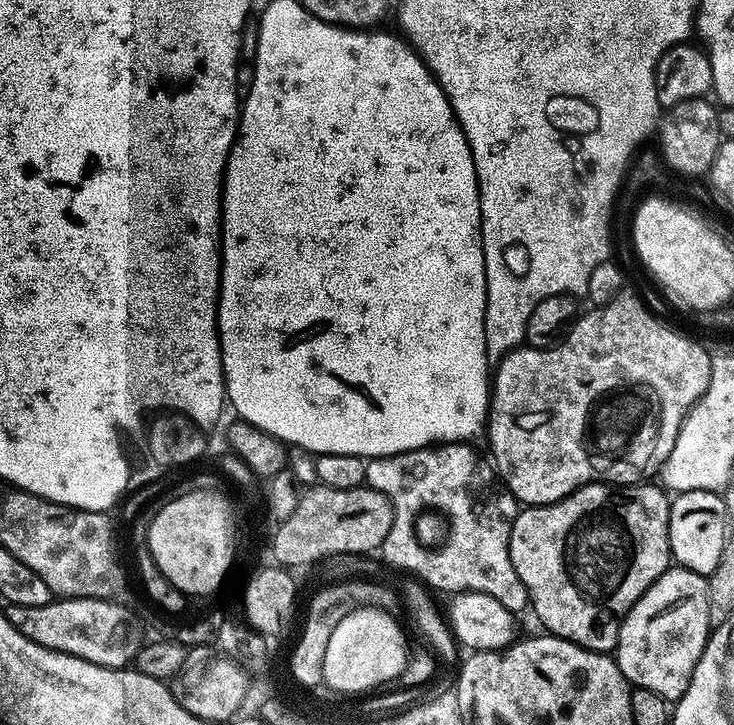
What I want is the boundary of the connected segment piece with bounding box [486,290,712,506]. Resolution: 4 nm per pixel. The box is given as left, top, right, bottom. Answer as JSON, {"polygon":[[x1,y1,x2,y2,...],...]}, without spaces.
{"polygon":[[631,290,619,292,608,304,588,311,592,312,585,316,583,313,555,346,521,346,497,365,498,372,495,371,490,386,486,437,492,446,491,459,499,479,521,505,553,504,589,483,588,460,580,452,580,428,584,428,584,408,588,408,592,392,600,392,600,388,608,388,616,380,648,380,660,392,660,400,664,400,664,452,671,452,684,417,707,389,712,357,702,348,700,340,691,340,663,324]]}

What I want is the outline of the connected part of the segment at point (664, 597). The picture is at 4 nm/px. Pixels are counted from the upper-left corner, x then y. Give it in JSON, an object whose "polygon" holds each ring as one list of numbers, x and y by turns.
{"polygon":[[670,566,649,586,646,594,642,594,642,598,634,602,634,606,622,622,614,649,616,665,622,670,632,688,654,690,654,694,669,702,680,700,682,694,686,694,690,678,694,674,694,666,698,666,698,658,702,658,708,633,714,627,710,618,708,581,709,577,699,576,689,568]]}

